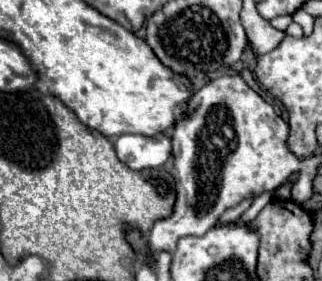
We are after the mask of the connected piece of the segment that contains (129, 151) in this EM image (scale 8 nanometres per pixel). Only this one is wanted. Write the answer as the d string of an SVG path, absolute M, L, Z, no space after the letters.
M124 134L118 136L114 148L120 162L124 162L132 170L158 168L170 158L172 152L172 144L164 134L156 138L146 138L140 134Z

